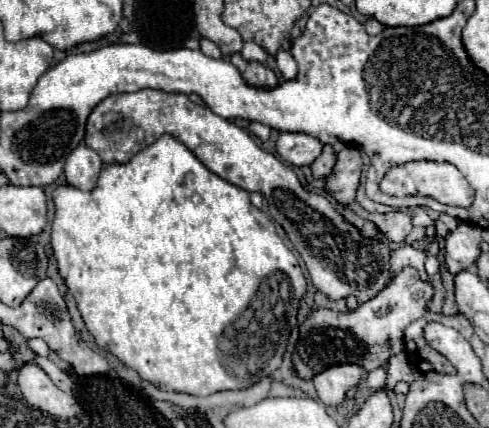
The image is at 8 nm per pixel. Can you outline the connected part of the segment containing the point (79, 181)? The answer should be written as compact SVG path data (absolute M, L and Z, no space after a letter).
M81 144L69 154L69 160L65 162L67 184L79 190L93 190L101 168L103 168L103 162L99 154L87 148L85 144Z

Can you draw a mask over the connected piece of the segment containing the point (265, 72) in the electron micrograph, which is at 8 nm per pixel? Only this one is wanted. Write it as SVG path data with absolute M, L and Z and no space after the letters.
M249 62L247 70L243 72L243 78L253 84L253 86L261 86L261 88L273 88L277 86L277 74L273 72L271 66L261 64L261 62Z

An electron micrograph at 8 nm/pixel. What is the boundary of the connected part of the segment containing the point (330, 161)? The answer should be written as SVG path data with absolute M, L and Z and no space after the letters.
M325 144L323 146L323 152L321 152L321 156L311 164L311 170L313 170L313 178L323 178L323 176L327 176L331 170L333 170L333 166L335 166L335 160L337 160L337 156L335 156L335 150L329 146L329 144Z

